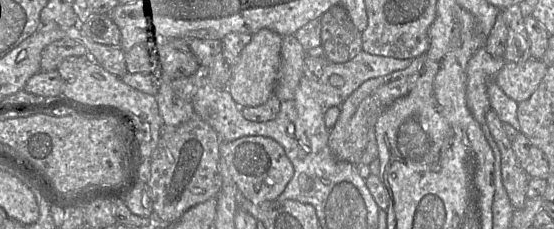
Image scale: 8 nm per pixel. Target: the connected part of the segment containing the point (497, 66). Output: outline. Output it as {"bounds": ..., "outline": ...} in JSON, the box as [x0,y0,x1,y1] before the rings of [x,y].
{"bounds":[466,46,505,126],"outline":[[[485,46],[477,50],[467,64],[466,102],[469,111],[480,126],[487,125],[486,114],[491,109],[487,84],[505,64],[503,58],[494,58]]]}

